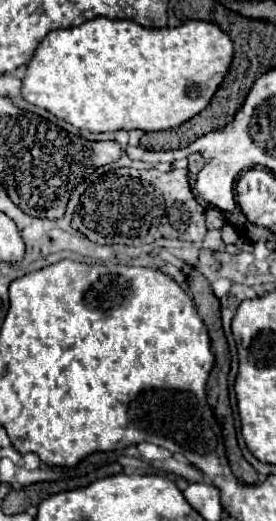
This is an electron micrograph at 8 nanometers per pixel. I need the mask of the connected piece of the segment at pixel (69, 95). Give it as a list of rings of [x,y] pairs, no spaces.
[[[94,17],[78,27],[56,29],[44,37],[28,63],[22,95],[56,117],[88,131],[172,129],[198,115],[210,103],[212,95],[224,81],[232,63],[234,47],[230,37],[210,21],[186,21],[178,27],[150,29],[132,19]]]

